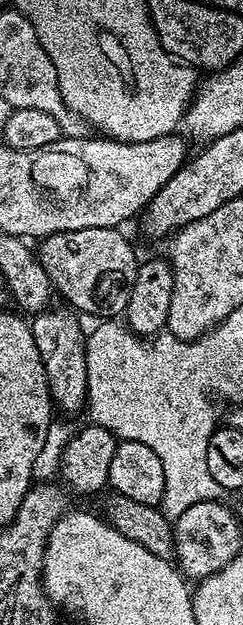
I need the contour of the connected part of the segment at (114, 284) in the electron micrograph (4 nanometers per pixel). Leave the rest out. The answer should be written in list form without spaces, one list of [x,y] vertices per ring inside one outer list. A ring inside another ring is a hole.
[[[90,227],[82,231],[62,231],[39,242],[38,258],[42,267],[49,276],[55,292],[65,297],[67,304],[73,310],[81,314],[89,313],[95,319],[116,319],[125,312],[128,305],[128,297],[131,288],[134,287],[138,260],[132,245],[123,237],[119,228],[103,229],[102,227]]]

